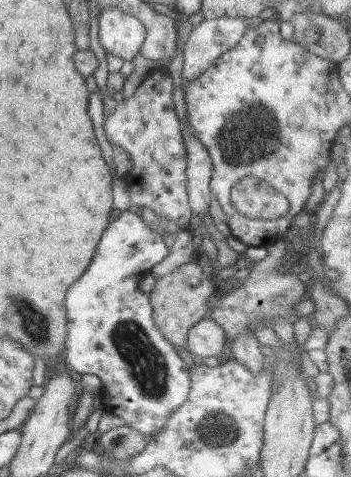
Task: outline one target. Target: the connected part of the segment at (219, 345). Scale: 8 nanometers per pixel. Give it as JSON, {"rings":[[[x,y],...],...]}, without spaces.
{"rings":[[[203,318],[187,334],[186,350],[193,356],[224,357],[226,335],[213,318]]]}

